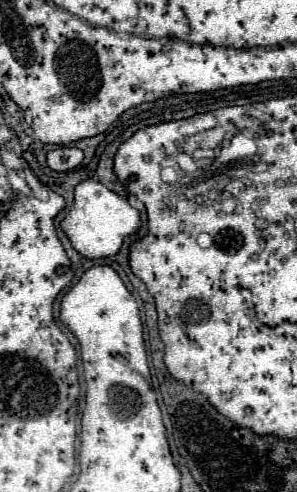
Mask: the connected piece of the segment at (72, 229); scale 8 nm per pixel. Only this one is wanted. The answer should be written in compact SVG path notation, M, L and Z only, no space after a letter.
M89 178L77 184L75 188L75 202L71 212L65 214L61 228L69 236L73 248L91 260L115 256L127 236L135 236L141 228L139 210L133 208L125 198L117 196L115 192L107 190L99 180Z

